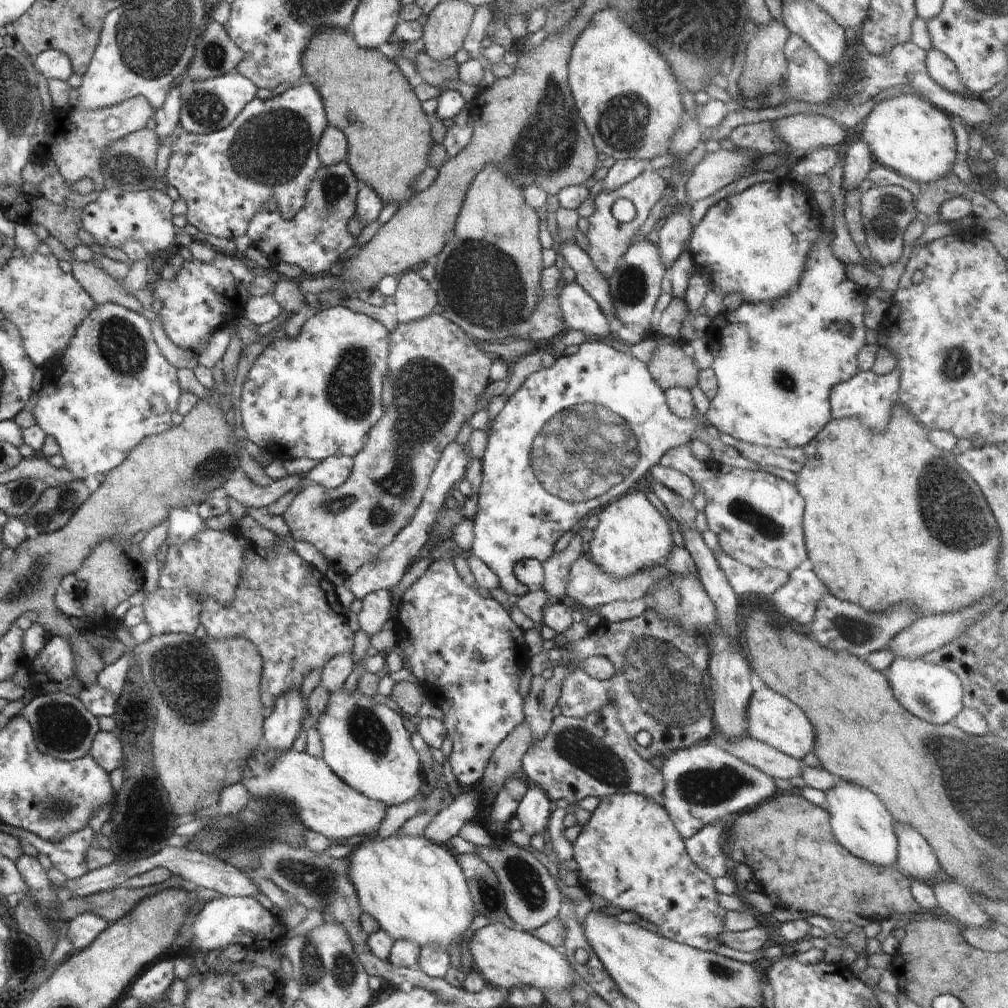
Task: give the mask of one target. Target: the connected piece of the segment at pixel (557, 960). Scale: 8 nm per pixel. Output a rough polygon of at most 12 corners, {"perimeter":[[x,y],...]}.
{"perimeter":[[524,929],[471,933],[474,969],[504,992],[569,990],[564,953]]}

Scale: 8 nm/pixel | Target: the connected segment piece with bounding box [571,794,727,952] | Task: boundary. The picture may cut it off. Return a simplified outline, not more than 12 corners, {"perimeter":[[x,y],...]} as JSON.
{"perimeter":[[603,798],[578,884],[702,951],[727,910],[663,804]]}

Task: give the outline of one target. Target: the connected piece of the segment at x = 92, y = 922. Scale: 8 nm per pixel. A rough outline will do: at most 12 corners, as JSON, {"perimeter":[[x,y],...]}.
{"perimeter":[[85,912],[67,924],[76,950],[88,948],[109,924]]}

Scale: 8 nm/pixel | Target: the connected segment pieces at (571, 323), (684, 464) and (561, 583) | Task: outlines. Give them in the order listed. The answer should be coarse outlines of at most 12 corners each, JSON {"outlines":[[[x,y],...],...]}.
{"outlines":[[[576,281],[564,284],[558,304],[566,329],[588,339],[615,327]],[[690,441],[660,465],[706,496],[730,558],[796,570],[804,498],[763,471],[700,462]],[[582,538],[550,556],[543,566],[545,594],[564,599],[568,573],[583,555]]]}

